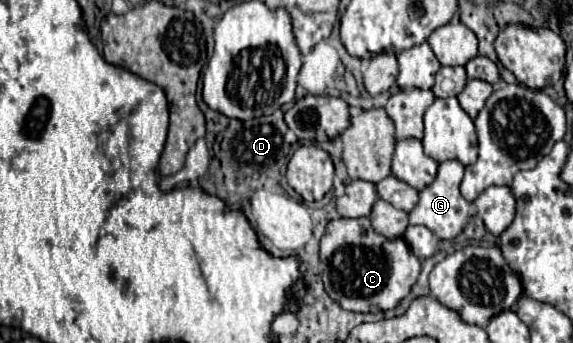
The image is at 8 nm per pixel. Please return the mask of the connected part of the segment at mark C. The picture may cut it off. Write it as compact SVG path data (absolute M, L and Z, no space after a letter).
M335 218L321 238L323 284L327 294L345 310L371 312L371 306L393 310L411 292L421 274L421 260L403 238L385 238L371 228L369 218Z

